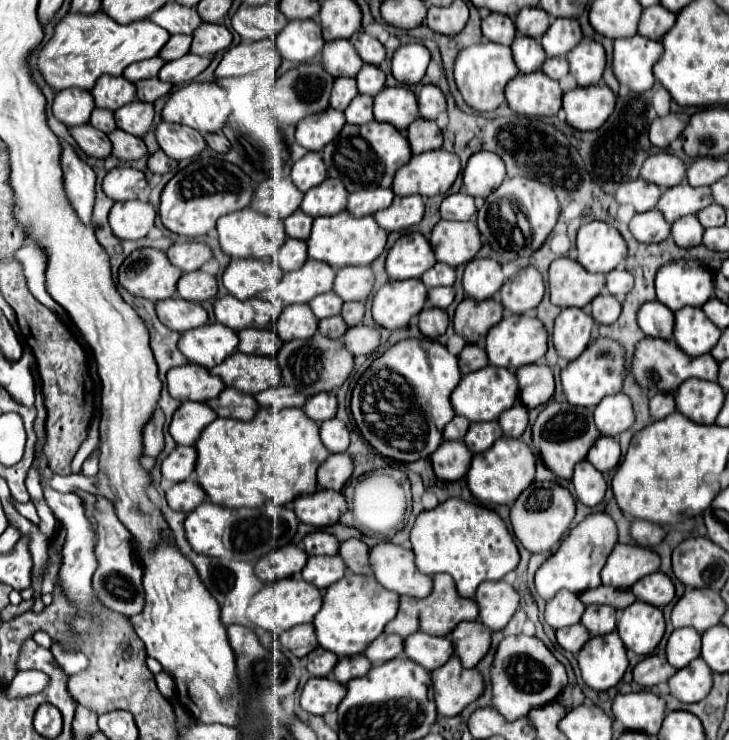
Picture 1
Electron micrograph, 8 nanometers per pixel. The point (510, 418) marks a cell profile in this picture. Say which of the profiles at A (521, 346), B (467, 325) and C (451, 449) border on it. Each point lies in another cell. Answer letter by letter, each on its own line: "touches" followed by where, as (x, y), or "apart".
A: apart
B: apart
C: apart

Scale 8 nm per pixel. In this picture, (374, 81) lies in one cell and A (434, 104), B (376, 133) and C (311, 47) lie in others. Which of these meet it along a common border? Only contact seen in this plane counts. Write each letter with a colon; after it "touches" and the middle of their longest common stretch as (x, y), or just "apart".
A: apart
B: apart
C: apart

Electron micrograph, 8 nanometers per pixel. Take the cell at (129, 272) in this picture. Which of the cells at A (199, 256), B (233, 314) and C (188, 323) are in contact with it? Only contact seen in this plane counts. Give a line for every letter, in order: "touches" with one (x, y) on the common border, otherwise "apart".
A: touches (172, 263)
B: apart
C: touches (165, 298)

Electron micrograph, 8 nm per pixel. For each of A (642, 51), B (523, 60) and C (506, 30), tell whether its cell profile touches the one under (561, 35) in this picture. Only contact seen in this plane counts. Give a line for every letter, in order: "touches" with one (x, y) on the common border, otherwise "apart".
A: apart
B: touches (543, 48)
C: apart

